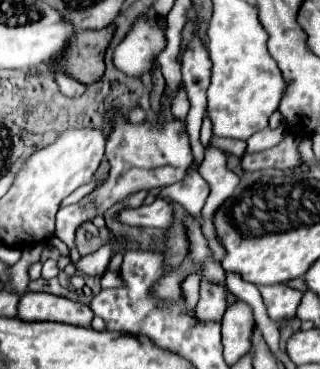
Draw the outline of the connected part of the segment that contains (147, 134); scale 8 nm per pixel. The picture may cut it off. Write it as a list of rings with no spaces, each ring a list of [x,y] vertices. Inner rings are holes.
[[[115,118],[115,130],[109,134],[105,156],[111,164],[107,182],[99,190],[85,196],[81,202],[61,208],[57,214],[55,236],[71,248],[73,262],[77,262],[81,258],[73,244],[75,230],[79,224],[83,224],[85,220],[93,220],[95,216],[99,216],[107,208],[111,208],[115,202],[123,200],[125,196],[129,196],[137,190],[151,190],[157,186],[169,186],[173,182],[179,182],[193,164],[189,136],[185,134],[185,126],[177,124],[177,120],[165,122],[165,124],[159,124],[159,122],[151,124],[145,120],[143,124],[135,126],[131,122],[123,122],[121,118]]]

